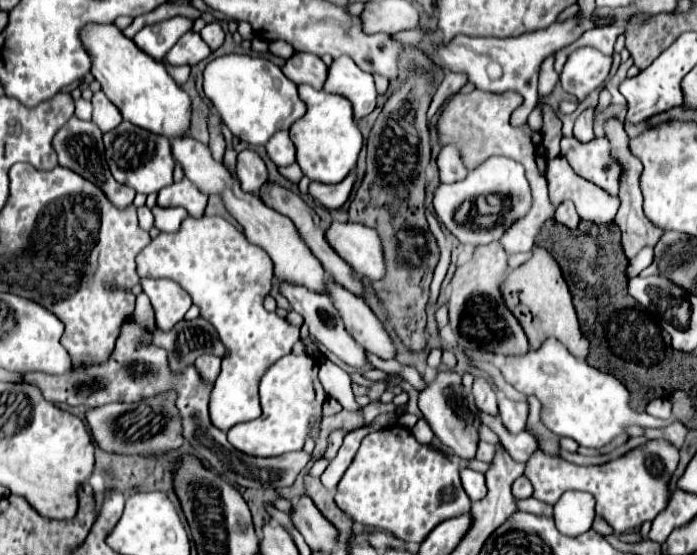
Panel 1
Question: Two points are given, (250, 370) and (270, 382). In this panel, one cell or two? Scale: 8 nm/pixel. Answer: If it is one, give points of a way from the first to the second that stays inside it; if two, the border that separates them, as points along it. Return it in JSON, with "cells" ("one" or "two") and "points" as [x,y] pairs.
{"cells":"two","points":[[255,419],[258,419],[262,413],[258,386],[264,370],[267,370],[268,366],[271,366],[281,357],[292,353]]}

